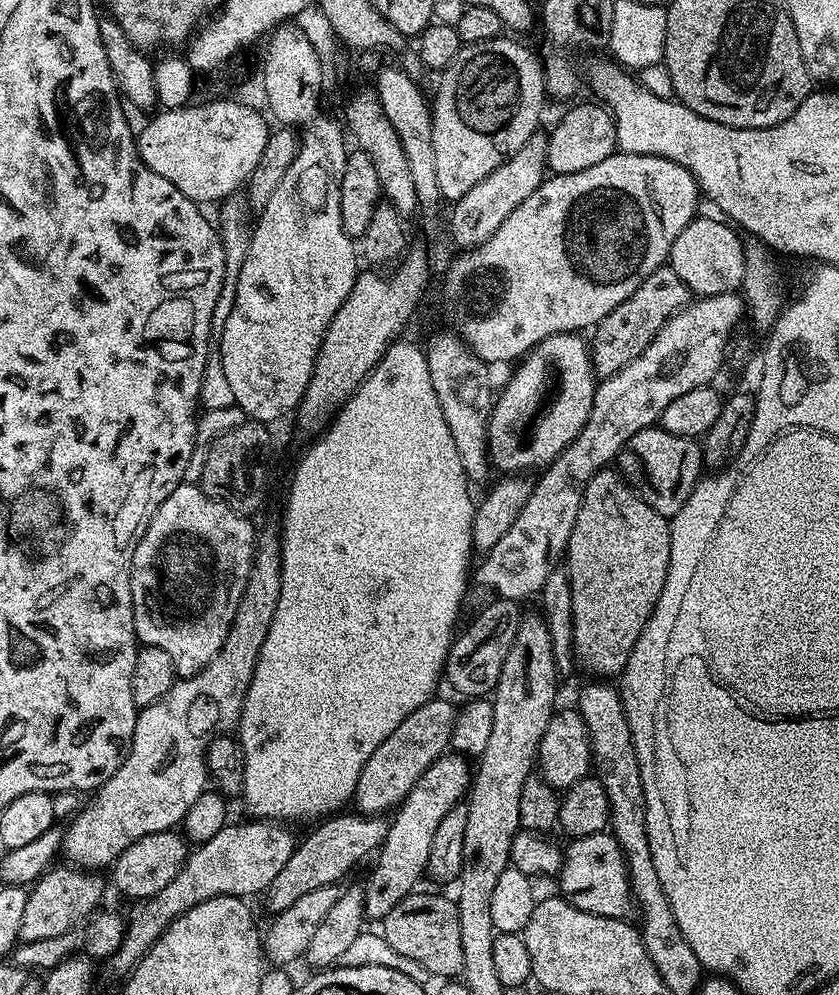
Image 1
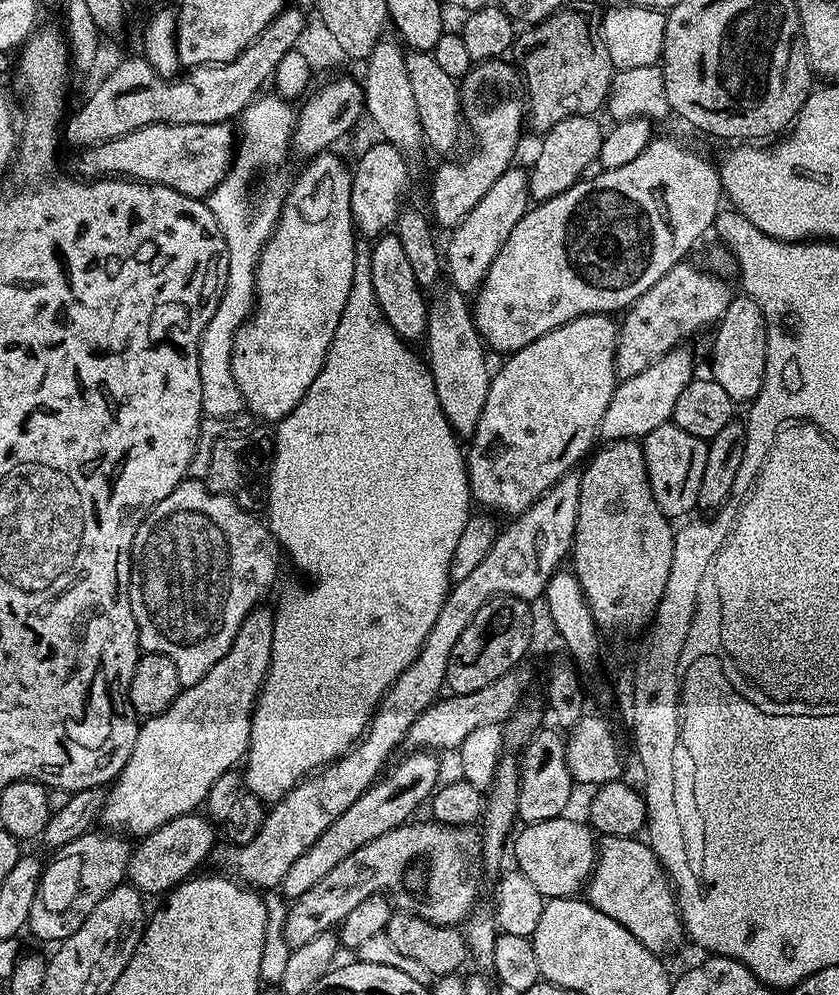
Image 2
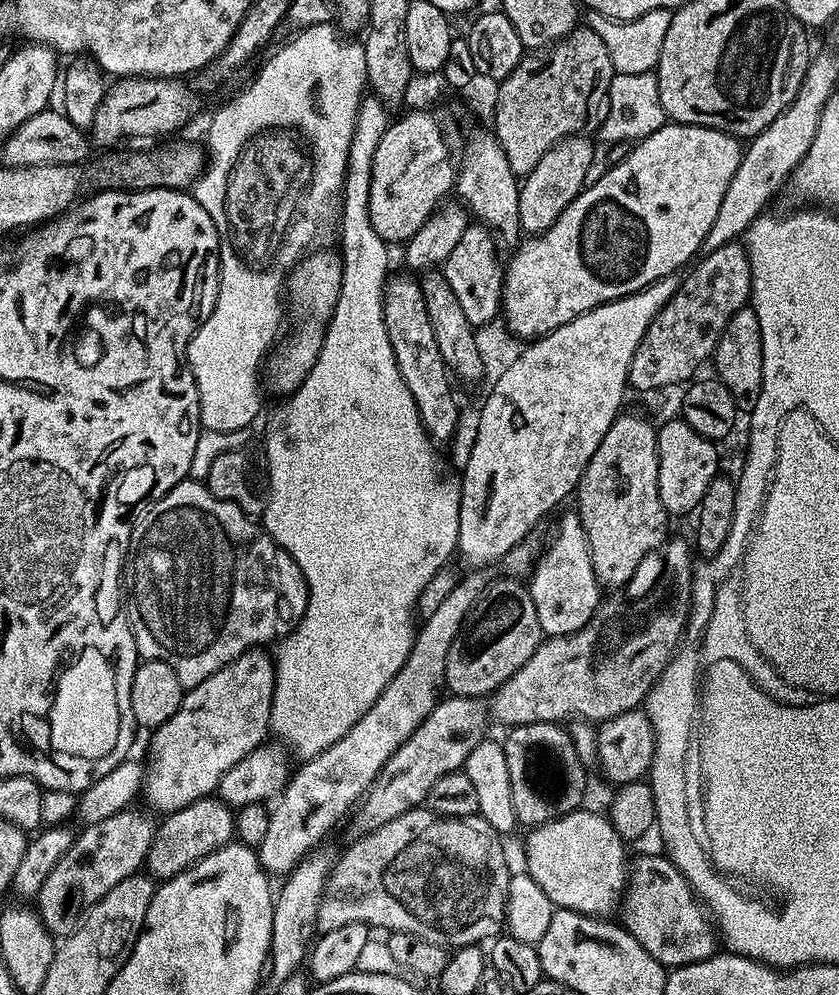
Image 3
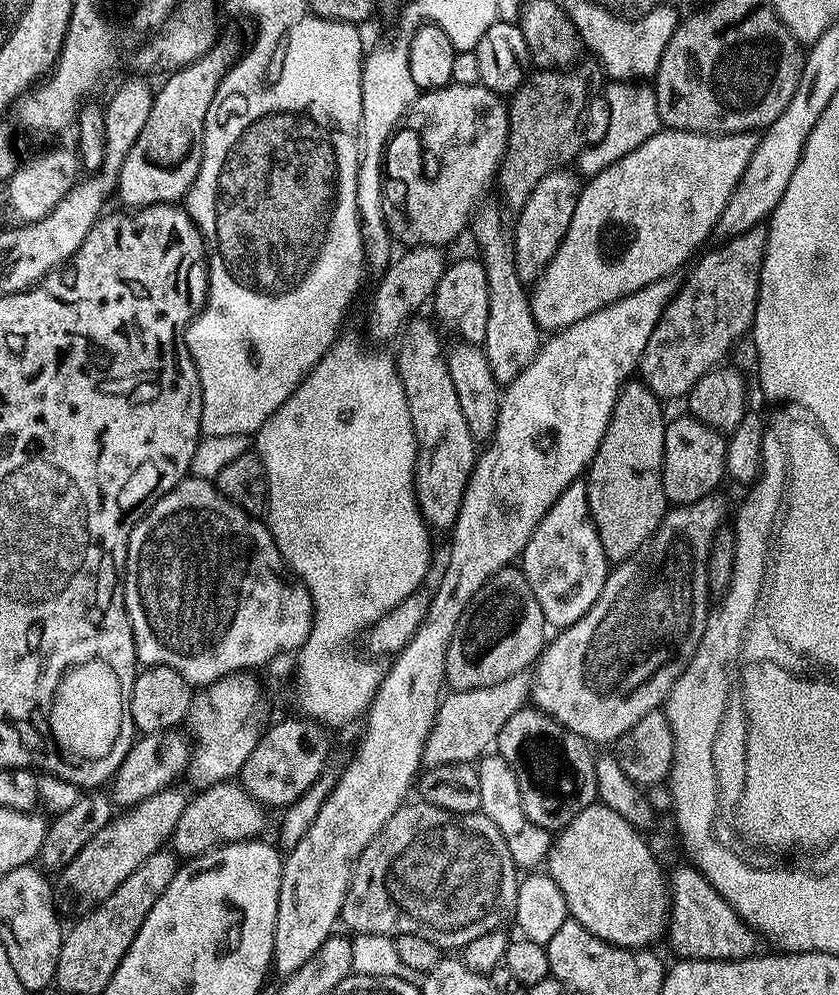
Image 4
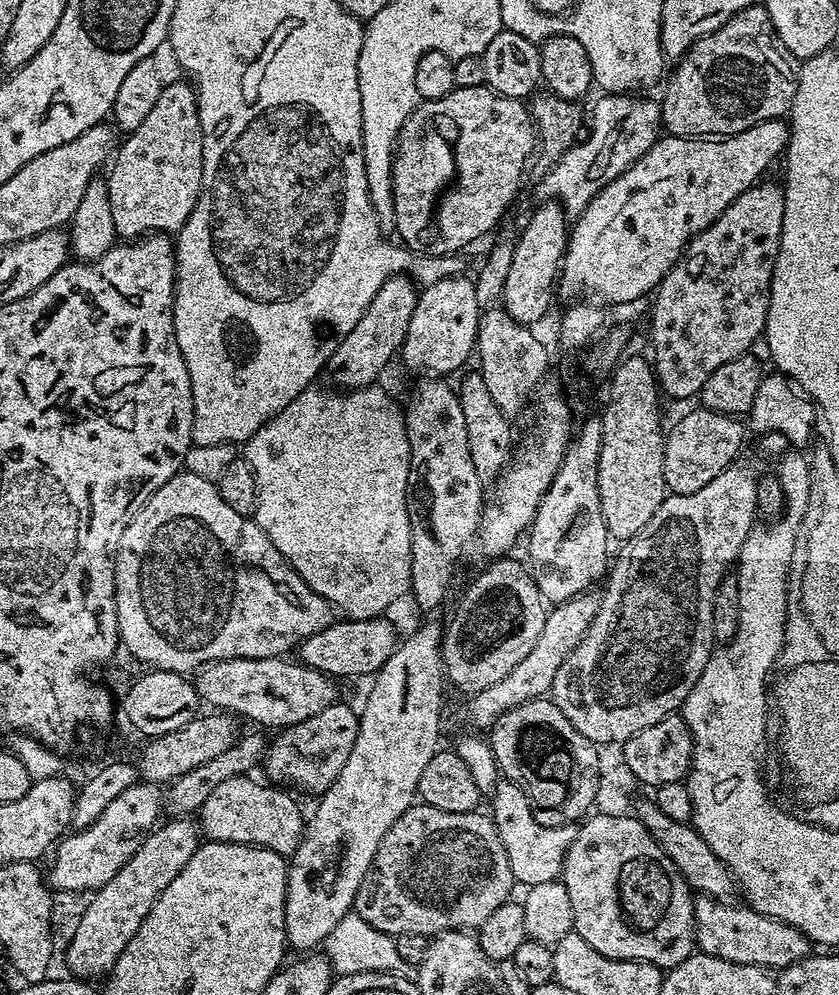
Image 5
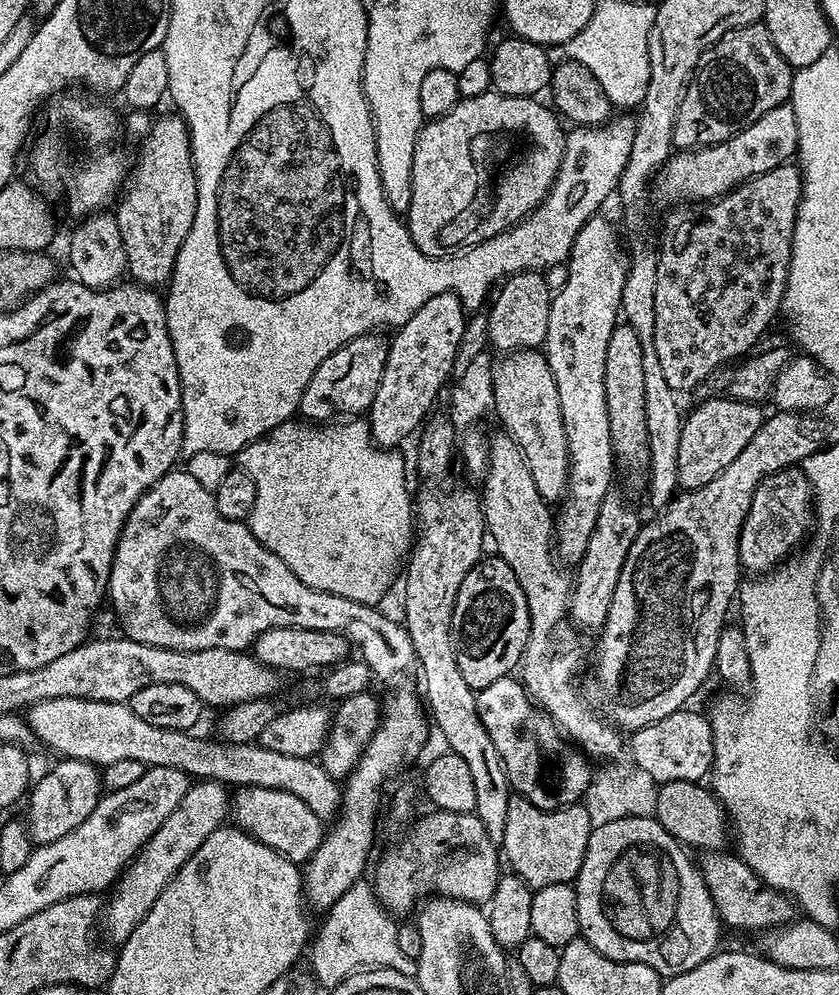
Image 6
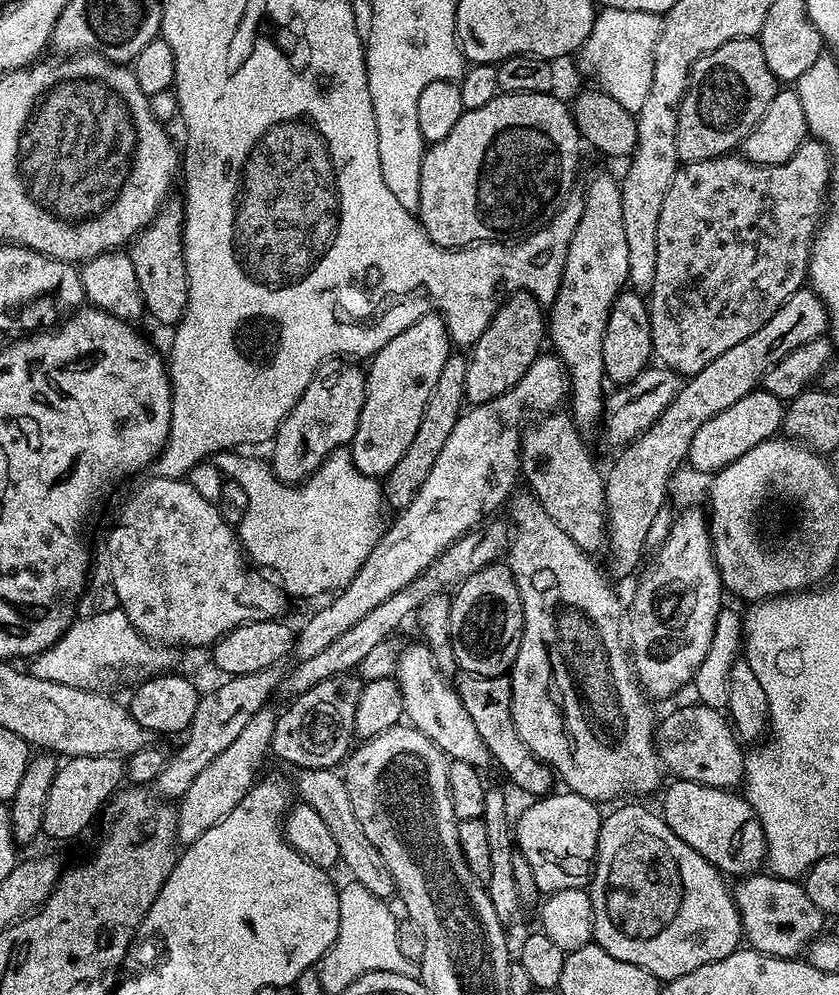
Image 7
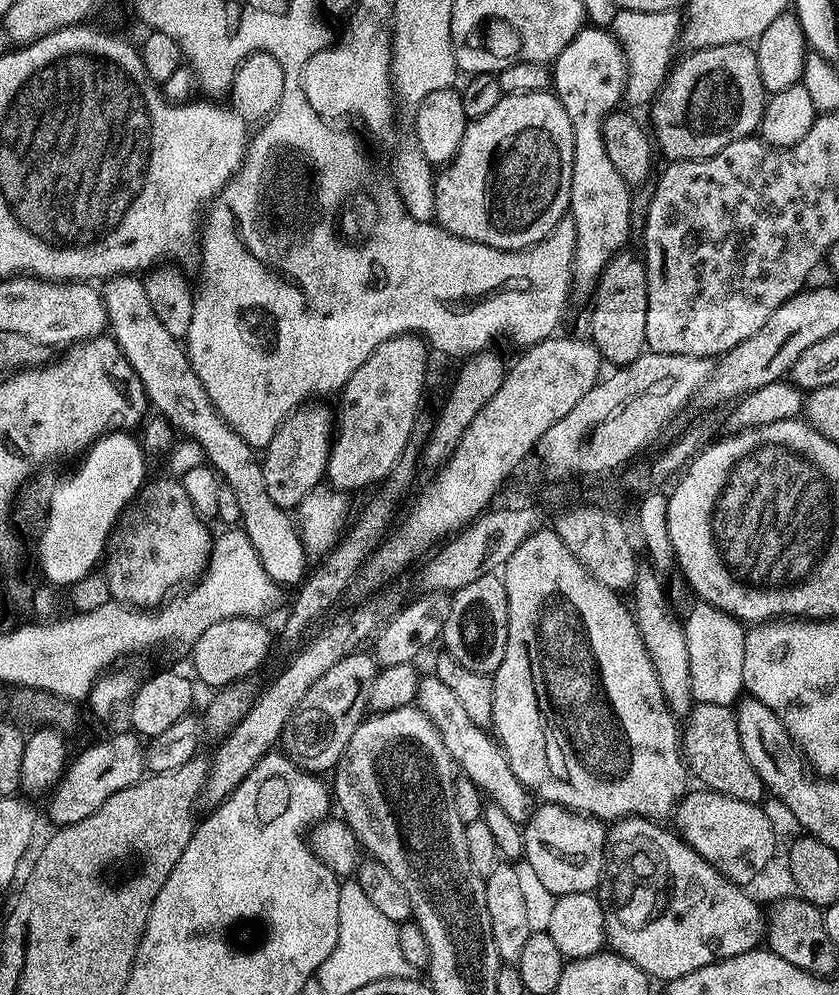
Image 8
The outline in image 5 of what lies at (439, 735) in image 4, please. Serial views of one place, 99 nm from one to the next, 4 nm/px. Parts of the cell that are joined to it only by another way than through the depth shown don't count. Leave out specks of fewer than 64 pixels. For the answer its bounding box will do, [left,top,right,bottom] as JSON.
[468,590,600,730]

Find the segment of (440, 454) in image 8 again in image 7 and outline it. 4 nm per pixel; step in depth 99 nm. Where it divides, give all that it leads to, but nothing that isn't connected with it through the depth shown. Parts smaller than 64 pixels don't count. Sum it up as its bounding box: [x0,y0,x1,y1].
[464,292,546,405]

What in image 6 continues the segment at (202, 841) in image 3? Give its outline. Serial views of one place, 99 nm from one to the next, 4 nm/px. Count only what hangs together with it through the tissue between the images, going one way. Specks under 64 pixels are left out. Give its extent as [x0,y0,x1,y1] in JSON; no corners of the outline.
[230,787,326,866]

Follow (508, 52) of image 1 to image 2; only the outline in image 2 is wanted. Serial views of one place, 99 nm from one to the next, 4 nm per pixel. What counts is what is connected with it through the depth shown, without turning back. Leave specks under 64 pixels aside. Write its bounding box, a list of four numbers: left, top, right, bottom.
[430,59,526,230]

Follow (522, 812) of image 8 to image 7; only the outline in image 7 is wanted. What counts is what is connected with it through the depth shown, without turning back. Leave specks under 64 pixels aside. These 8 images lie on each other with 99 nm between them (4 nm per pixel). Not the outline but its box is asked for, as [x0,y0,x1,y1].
[394,642,490,770]

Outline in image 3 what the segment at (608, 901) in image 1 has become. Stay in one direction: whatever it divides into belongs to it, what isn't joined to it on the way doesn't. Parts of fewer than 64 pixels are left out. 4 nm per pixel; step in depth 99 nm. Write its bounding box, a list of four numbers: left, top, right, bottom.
[622,855,718,970]

